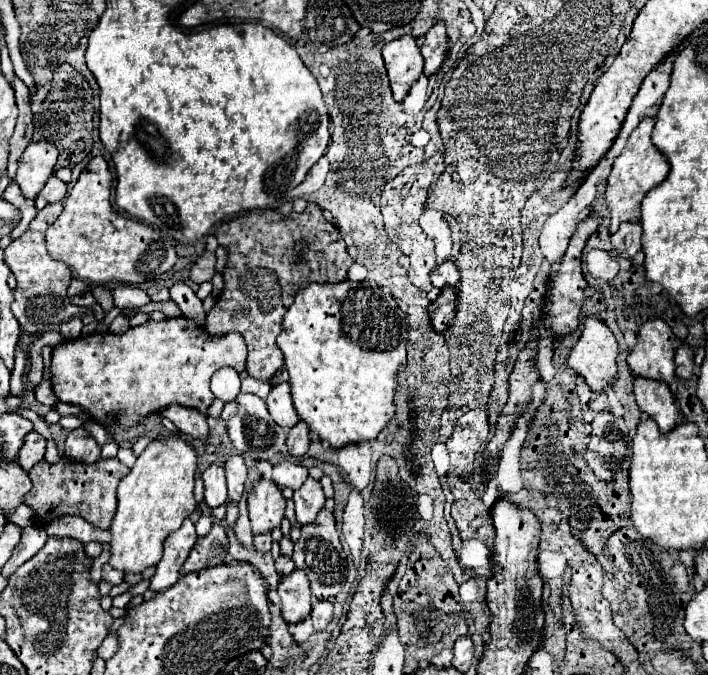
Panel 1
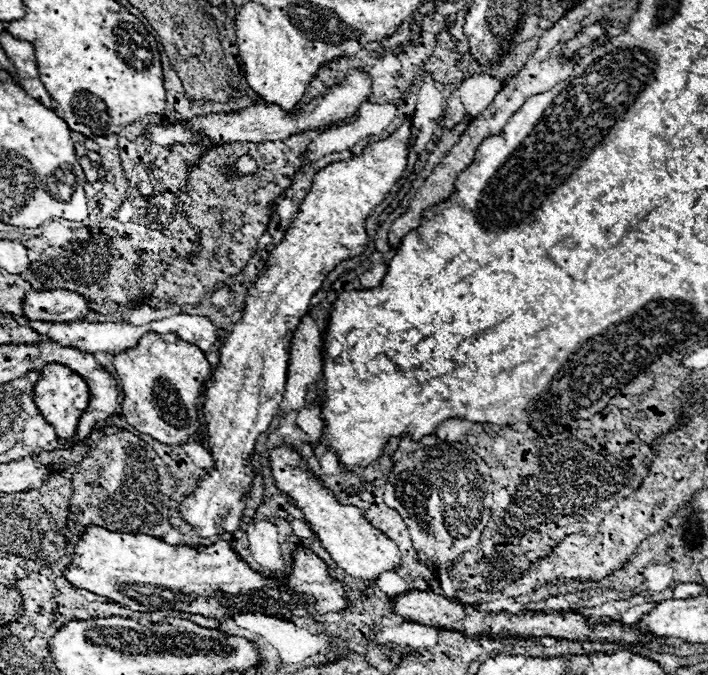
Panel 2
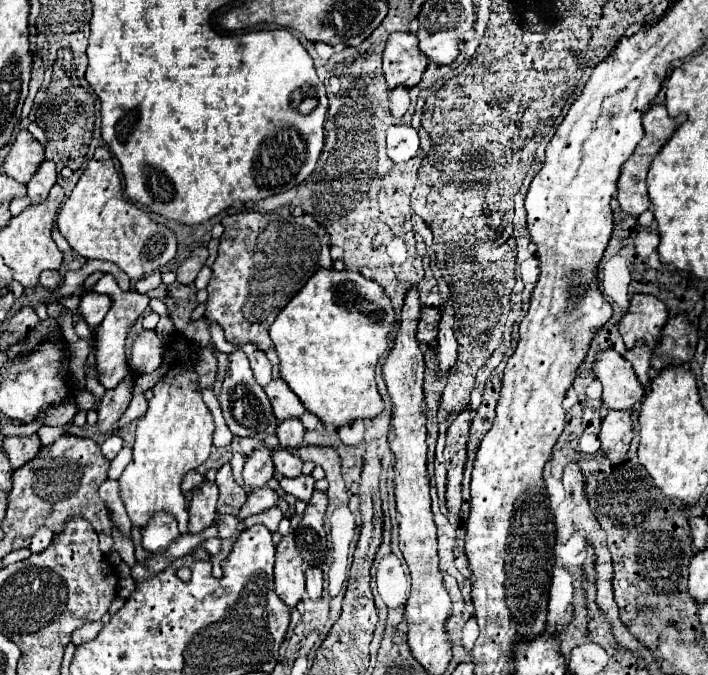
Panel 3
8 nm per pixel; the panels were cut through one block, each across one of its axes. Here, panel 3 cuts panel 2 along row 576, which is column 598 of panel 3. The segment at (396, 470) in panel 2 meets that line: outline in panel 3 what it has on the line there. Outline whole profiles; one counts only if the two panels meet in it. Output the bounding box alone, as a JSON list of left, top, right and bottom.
[598,410,632,462]

